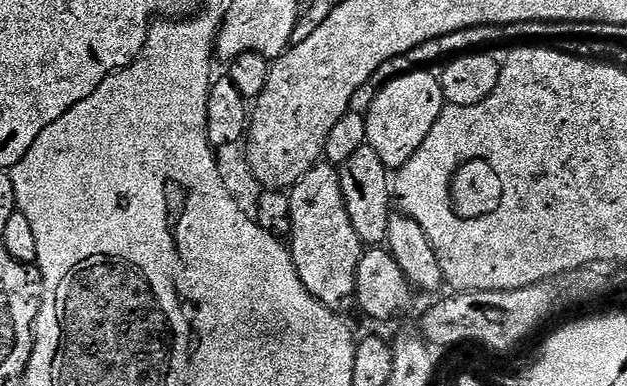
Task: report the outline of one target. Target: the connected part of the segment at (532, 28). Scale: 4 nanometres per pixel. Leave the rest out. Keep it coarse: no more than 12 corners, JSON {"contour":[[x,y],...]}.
{"contour":[[571,21],[472,27],[428,39],[404,66],[457,59],[489,47],[572,52]]}

